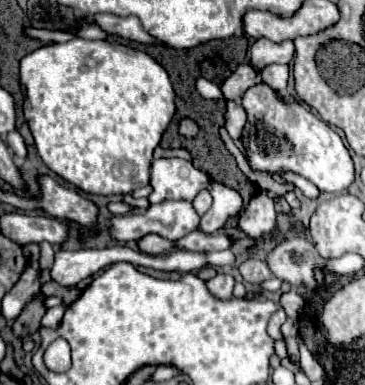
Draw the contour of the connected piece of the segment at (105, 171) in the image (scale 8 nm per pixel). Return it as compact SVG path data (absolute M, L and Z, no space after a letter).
M74 37L66 43L54 43L54 45L44 45L32 53L28 53L22 61L20 61L20 83L26 87L26 101L30 105L24 105L24 117L26 123L32 131L38 155L42 157L42 161L54 171L58 173L64 181L72 183L74 187L82 189L84 193L92 193L92 195L128 195L138 187L144 187L150 183L150 165L152 165L152 153L158 147L162 133L166 131L168 123L174 117L174 89L170 83L168 73L164 71L164 67L160 63L156 63L150 55L146 55L144 51L126 47L126 45L118 45L118 43L108 43L108 41L88 41L82 37Z

